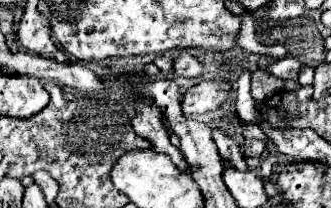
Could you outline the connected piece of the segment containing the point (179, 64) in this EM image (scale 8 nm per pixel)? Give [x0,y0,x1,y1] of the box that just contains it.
[173,49,203,77]

